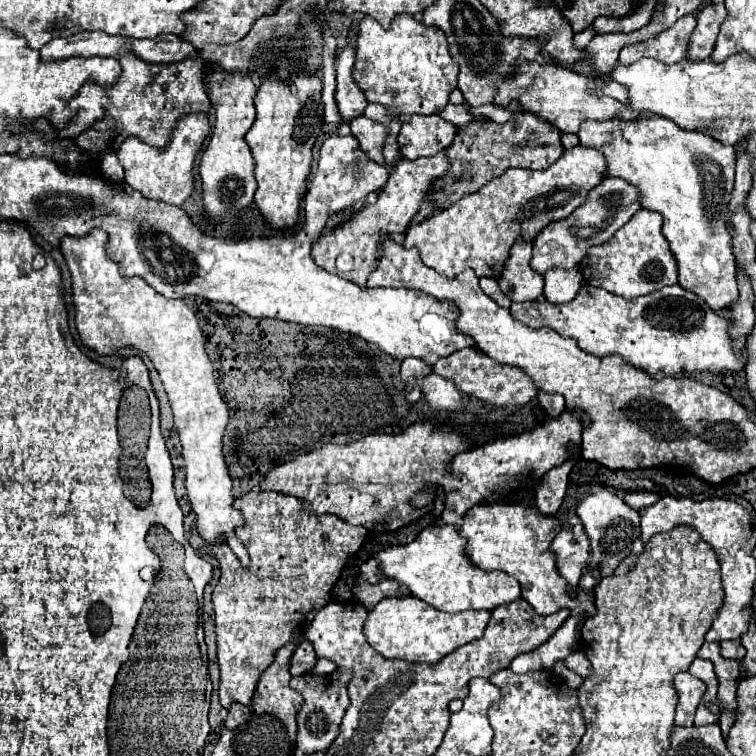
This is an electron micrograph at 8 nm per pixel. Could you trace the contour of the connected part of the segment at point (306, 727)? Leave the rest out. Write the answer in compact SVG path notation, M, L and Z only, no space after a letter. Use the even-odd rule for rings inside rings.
M334 670L332 674L324 676L324 678L312 678L312 674L304 674L300 678L292 678L290 686L300 692L304 696L304 704L296 716L298 720L298 738L296 738L296 746L304 752L318 752L318 750L326 750L334 738L340 732L340 722L344 718L344 712L350 706L350 698L348 698L348 682L352 680L352 672L350 670Z

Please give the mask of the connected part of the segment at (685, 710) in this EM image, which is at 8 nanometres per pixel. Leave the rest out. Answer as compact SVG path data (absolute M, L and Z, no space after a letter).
M680 672L674 678L674 686L678 690L678 708L676 708L676 720L674 726L692 726L694 724L694 712L706 692L706 684L688 672Z

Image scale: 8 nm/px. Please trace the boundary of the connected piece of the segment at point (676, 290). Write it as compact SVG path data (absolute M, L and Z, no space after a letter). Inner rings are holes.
M584 284L576 298L568 304L514 302L510 306L514 318L530 328L548 326L564 338L574 338L580 350L598 358L620 354L640 370L656 378L676 376L682 372L740 372L746 366L748 354L734 356L734 346L728 336L730 322L720 318L708 304L682 286L664 286L658 292L624 300L608 294L602 288Z

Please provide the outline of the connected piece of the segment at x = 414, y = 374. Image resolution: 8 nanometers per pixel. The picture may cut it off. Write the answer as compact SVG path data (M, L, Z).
M406 358L402 360L402 382L408 382L410 378L422 378L428 376L428 372L432 372L432 366L428 366L426 362L418 360L418 358Z

